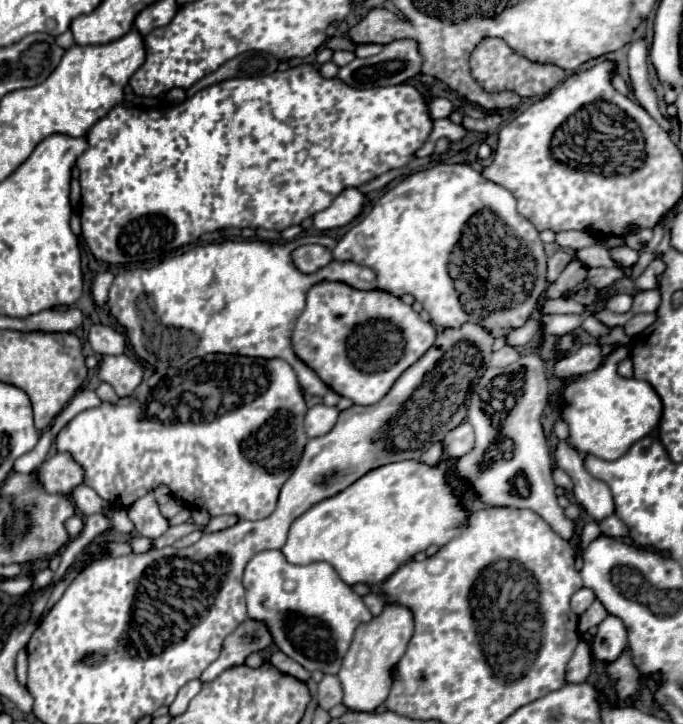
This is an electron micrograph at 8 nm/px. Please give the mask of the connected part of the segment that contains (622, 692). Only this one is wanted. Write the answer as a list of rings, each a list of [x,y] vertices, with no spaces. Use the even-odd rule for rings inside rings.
[[[623,652],[623,656],[619,656],[619,660],[615,660],[615,664],[607,664],[607,672],[611,678],[617,680],[617,692],[621,698],[629,698],[637,692],[639,672],[633,666],[627,652]]]

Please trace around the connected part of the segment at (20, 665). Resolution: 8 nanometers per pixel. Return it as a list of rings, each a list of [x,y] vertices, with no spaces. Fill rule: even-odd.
[[[22,649],[17,654],[16,675],[21,685],[26,685],[28,674],[28,659],[26,649]]]

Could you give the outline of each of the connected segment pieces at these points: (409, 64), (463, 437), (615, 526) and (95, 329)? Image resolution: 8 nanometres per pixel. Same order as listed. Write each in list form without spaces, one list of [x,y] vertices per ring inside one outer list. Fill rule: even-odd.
[[[399,40],[393,44],[387,44],[383,52],[371,58],[355,58],[351,64],[339,68],[337,78],[345,82],[351,88],[385,88],[385,86],[395,86],[405,82],[407,78],[419,74],[421,68],[421,56],[415,48],[413,40]]]
[[[467,422],[459,424],[459,428],[453,428],[443,438],[443,454],[449,460],[455,460],[455,458],[467,454],[471,448],[473,448],[473,428]]]
[[[615,514],[609,516],[609,518],[605,518],[605,520],[601,520],[599,526],[601,526],[601,532],[603,532],[605,536],[621,538],[621,540],[629,538],[629,528],[627,528],[627,524],[625,524],[621,518],[617,518]]]
[[[105,324],[91,326],[87,340],[95,350],[95,354],[101,354],[101,356],[119,356],[119,354],[125,354],[125,348],[127,348],[127,334]]]

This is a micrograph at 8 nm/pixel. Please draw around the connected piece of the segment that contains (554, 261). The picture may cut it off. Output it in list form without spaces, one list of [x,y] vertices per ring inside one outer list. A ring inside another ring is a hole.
[[[557,252],[557,254],[553,254],[549,258],[549,266],[547,266],[547,282],[555,282],[571,260],[573,260],[573,254],[569,254],[569,252]]]

